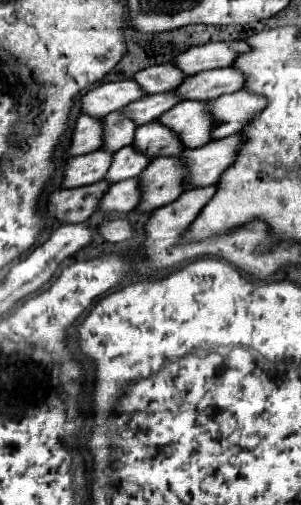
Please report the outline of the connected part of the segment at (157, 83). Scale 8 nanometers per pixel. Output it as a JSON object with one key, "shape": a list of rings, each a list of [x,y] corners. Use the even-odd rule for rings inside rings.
{"shape":[[[166,63],[166,65],[146,67],[138,73],[134,73],[132,79],[138,85],[142,85],[142,91],[146,95],[150,95],[150,93],[166,93],[166,91],[176,89],[182,83],[184,73],[178,67],[174,67],[172,63]]]}

